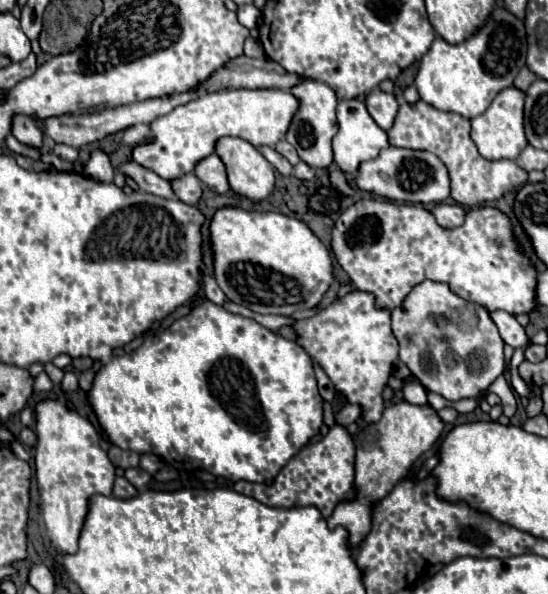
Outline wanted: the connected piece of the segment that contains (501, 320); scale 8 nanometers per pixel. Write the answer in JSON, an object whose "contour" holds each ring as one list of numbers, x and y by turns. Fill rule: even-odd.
{"contour":[[496,311,490,315,492,321,496,323,498,331,500,331,500,337,506,345,510,345,512,349,524,349,530,345,530,339,524,331,524,327,510,315,510,313,504,313,504,311]]}

